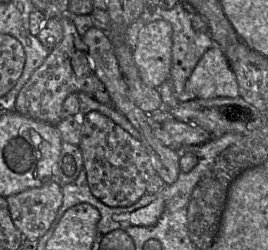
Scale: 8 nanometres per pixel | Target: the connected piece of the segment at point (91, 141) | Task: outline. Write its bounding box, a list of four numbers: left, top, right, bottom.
[78,111,156,207]

